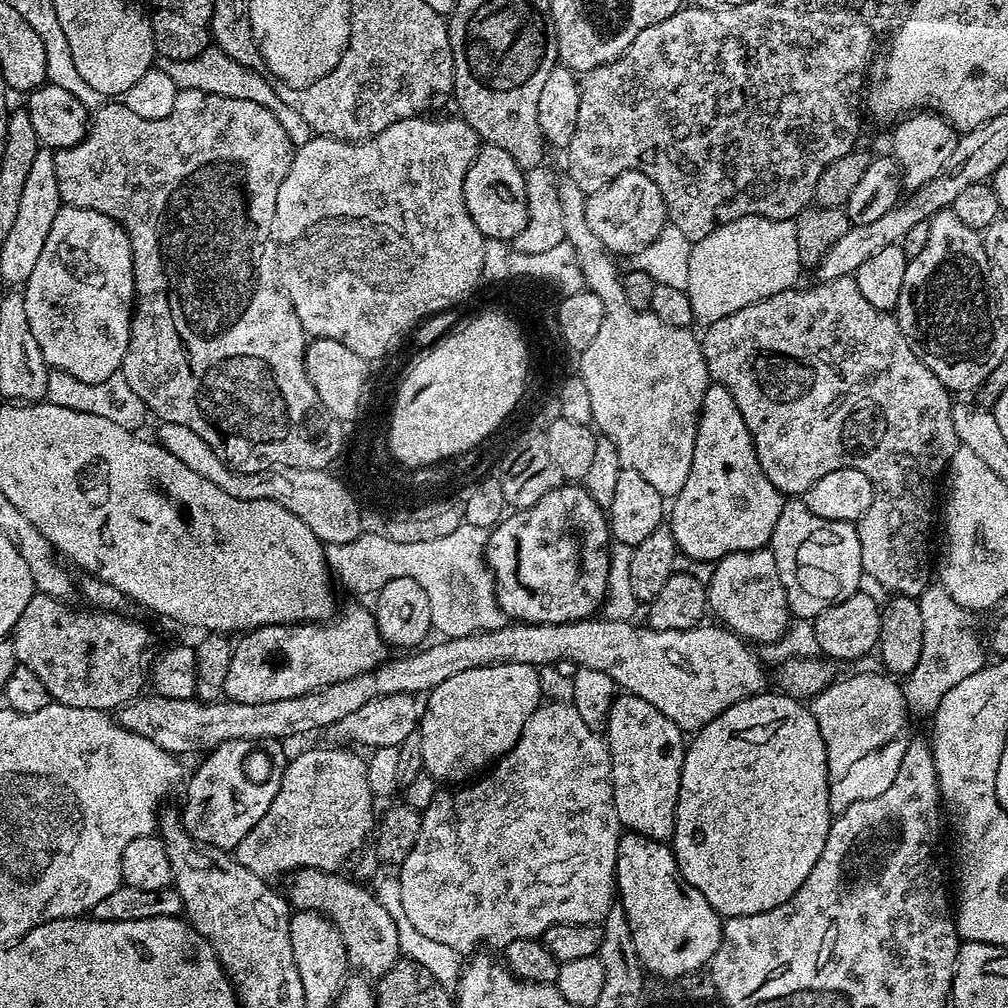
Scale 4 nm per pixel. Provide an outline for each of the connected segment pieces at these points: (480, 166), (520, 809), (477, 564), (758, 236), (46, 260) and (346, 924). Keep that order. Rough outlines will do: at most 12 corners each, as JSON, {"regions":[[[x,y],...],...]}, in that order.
{"regions":[[[493,144],[466,170],[464,201],[489,241],[528,221],[525,169]],[[541,703],[437,791],[398,865],[472,954],[599,925],[622,825],[605,737]],[[489,529],[434,542],[368,530],[325,547],[342,587],[372,598],[394,578],[426,590],[449,640],[506,623],[484,559]],[[743,216],[692,246],[705,328],[792,287],[793,219]],[[61,207],[22,295],[55,371],[121,371],[132,243]],[[289,872],[293,909],[319,912],[357,973],[402,955],[401,925],[375,891],[336,872]]]}

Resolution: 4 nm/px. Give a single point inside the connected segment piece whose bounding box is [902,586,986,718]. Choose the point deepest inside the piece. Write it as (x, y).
(951, 651)

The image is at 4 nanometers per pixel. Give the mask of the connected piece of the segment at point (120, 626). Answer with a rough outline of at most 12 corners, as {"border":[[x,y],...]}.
{"border":[[37,592],[16,658],[57,704],[145,691],[148,628]]}

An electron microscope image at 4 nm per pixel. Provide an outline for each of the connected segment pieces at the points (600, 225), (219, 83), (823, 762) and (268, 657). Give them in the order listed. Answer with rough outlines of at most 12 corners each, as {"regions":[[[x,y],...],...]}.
{"regions":[[[644,172],[588,196],[586,223],[609,253],[660,237],[664,199]],[[209,46],[187,60],[187,87],[246,98],[282,122],[292,145],[312,127],[264,72]],[[811,707],[687,741],[670,847],[724,918],[782,906],[834,819]],[[375,615],[267,624],[235,641],[224,696],[278,702],[386,659]]]}

